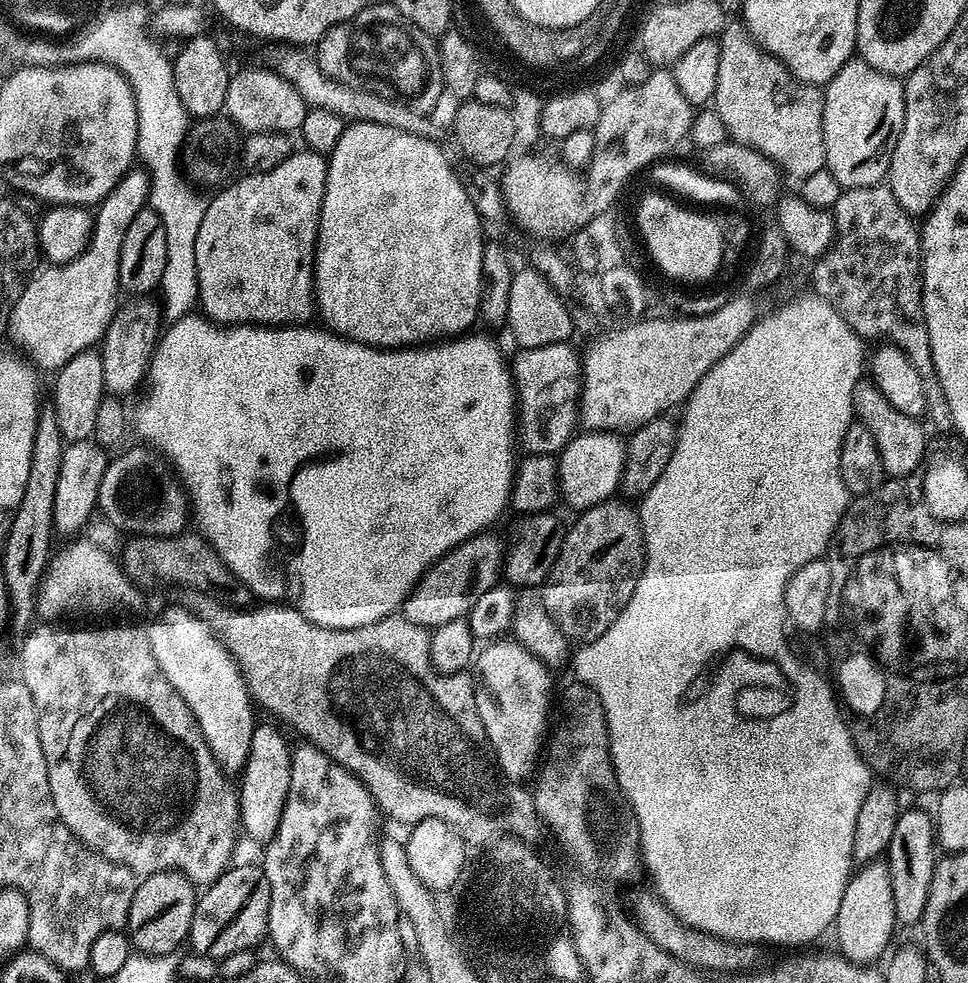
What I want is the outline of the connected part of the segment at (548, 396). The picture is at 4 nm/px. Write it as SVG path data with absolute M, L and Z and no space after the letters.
M564 341L551 343L550 346L525 348L517 351L516 361L511 361L518 401L518 444L527 455L555 457L575 435L583 365L579 351L576 352L570 345Z

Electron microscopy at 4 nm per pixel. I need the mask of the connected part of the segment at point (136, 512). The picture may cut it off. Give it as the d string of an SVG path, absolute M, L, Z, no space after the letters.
M139 446L140 448L128 448L124 453L121 454L120 457L109 459L108 461L108 469L105 470L104 475L102 475L102 482L100 483L100 489L98 490L98 494L96 495L96 499L98 501L99 511L102 513L104 511L104 516L109 520L110 523L113 524L116 528L121 528L124 532L132 532L128 534L135 534L140 538L155 538L157 536L178 536L181 535L185 531L184 528L187 524L190 524L190 501L188 499L187 492L184 491L183 484L180 483L179 476L176 475L171 464L168 463L167 460L164 459L163 456L160 455L159 452L156 451L155 448L151 446Z

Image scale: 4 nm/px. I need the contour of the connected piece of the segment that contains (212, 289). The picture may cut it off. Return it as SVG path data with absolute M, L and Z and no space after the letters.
M293 151L282 166L262 174L244 174L241 180L233 179L223 185L204 206L202 226L198 226L198 242L194 242L194 262L198 266L198 308L214 324L258 324L261 326L304 326L314 316L314 269L316 266L316 235L320 221L320 207L326 190L327 159L319 152Z

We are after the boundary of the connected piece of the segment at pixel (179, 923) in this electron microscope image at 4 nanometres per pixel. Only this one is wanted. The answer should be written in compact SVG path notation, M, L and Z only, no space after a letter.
M155 872L143 877L134 890L126 925L131 947L142 956L173 955L176 947L187 941L197 899L197 885L181 872Z

